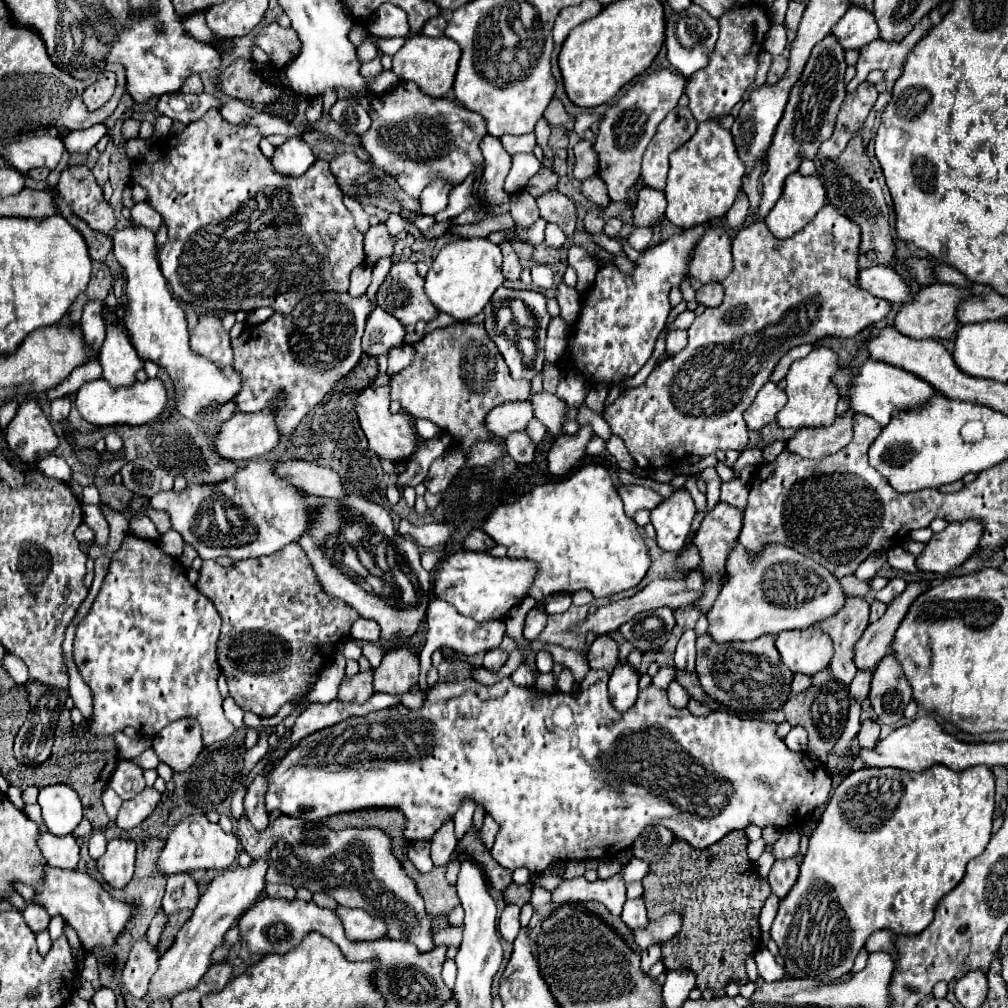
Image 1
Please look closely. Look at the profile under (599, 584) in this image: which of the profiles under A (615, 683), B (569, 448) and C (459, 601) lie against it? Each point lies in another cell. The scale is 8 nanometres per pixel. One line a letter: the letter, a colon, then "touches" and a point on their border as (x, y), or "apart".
A: apart
B: touches (567, 474)
C: touches (533, 561)

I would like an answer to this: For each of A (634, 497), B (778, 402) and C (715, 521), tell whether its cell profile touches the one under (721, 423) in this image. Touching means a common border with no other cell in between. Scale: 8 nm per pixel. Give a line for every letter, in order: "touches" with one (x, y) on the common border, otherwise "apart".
A: apart
B: touches (749, 405)
C: apart

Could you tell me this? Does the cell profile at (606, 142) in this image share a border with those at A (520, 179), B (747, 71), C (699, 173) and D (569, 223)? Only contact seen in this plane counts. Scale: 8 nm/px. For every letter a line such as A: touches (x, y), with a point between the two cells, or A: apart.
A: apart
B: touches (685, 84)
C: apart
D: apart

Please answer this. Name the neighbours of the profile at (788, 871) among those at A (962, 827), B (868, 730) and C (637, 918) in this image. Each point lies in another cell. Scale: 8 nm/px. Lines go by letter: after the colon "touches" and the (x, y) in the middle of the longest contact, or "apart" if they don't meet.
A: touches (794, 883)
B: apart
C: apart

